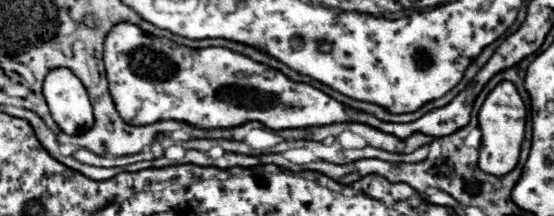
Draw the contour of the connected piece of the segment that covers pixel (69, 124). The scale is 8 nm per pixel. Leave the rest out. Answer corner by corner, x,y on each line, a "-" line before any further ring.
54,68
44,80
44,98
54,122
64,134
82,134
92,128
92,104
80,78
68,68

